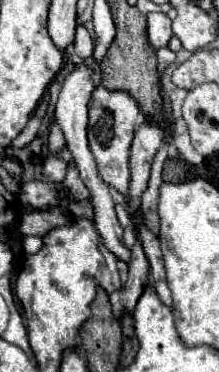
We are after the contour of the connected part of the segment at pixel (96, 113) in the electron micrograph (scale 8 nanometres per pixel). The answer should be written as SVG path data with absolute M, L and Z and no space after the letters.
M100 85L92 93L90 101L90 123L88 123L88 141L90 149L94 153L94 159L98 163L100 177L114 187L118 193L124 195L126 203L130 201L128 195L128 183L130 183L130 169L128 169L128 151L134 137L134 129L138 123L142 123L144 113L140 111L136 99L128 95L126 91L108 91Z

